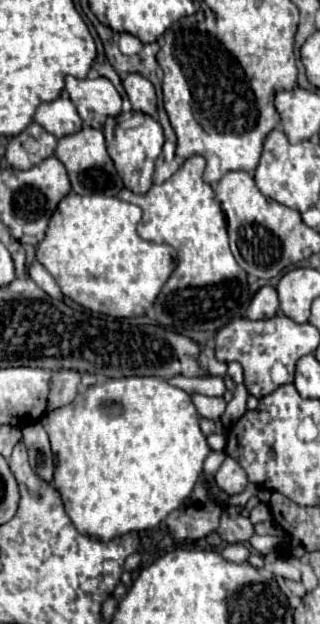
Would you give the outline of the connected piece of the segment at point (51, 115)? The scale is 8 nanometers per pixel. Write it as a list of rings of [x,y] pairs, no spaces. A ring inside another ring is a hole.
[[[65,95],[55,101],[41,103],[35,111],[35,123],[39,123],[43,129],[47,129],[57,139],[65,135],[73,135],[83,127],[83,121],[75,105]]]

